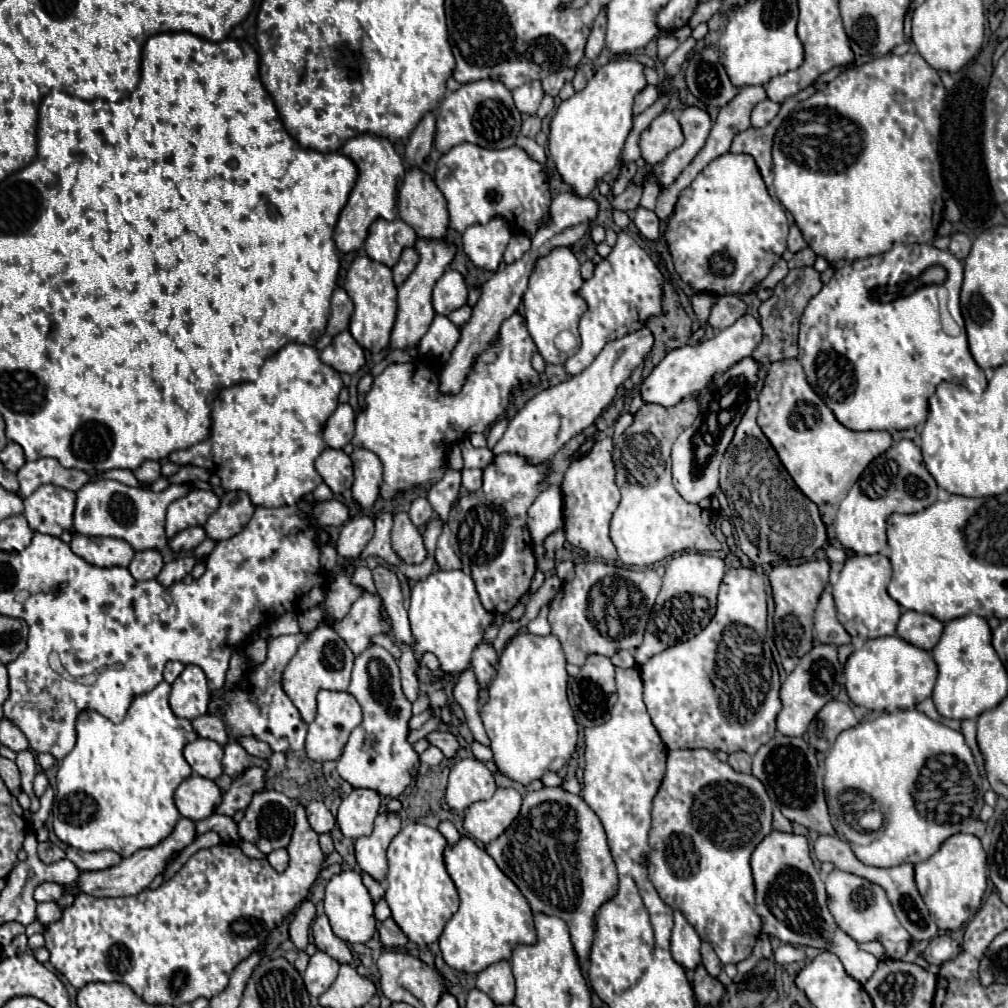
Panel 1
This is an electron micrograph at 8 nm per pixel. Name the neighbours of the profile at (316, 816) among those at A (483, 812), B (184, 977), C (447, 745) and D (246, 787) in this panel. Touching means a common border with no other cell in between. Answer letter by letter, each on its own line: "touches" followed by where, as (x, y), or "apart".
A: apart
B: touches (309, 821)
C: apart
D: apart

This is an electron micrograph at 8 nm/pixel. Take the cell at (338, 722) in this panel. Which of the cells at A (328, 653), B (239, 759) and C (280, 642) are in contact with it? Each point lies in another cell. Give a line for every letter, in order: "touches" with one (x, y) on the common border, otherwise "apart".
A: touches (316, 699)
B: apart
C: touches (305, 736)

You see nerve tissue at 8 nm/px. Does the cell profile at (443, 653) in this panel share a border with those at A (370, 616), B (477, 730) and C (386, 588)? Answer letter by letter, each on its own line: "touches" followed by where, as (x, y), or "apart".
A: apart
B: touches (463, 671)
C: touches (411, 630)

